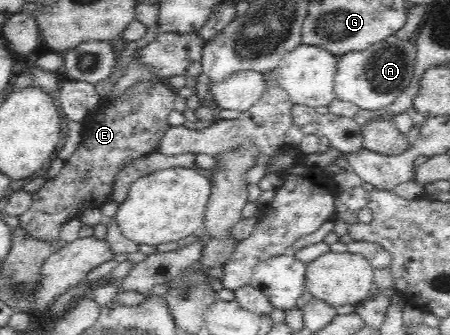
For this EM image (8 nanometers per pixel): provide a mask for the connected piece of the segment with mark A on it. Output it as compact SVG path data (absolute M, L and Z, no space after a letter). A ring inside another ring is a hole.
M389 36L365 50L351 51L339 56L334 78L334 93L338 100L351 102L359 109L378 111L397 100L411 84L415 70L416 46L413 41Z

